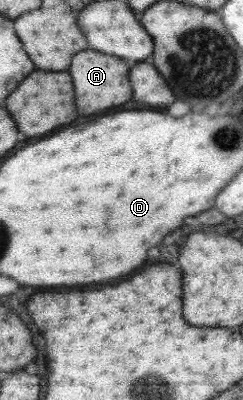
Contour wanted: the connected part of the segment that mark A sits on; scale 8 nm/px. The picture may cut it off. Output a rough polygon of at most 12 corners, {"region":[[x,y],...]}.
{"region":[[93,49],[69,73],[81,115],[133,99],[129,67]]}

